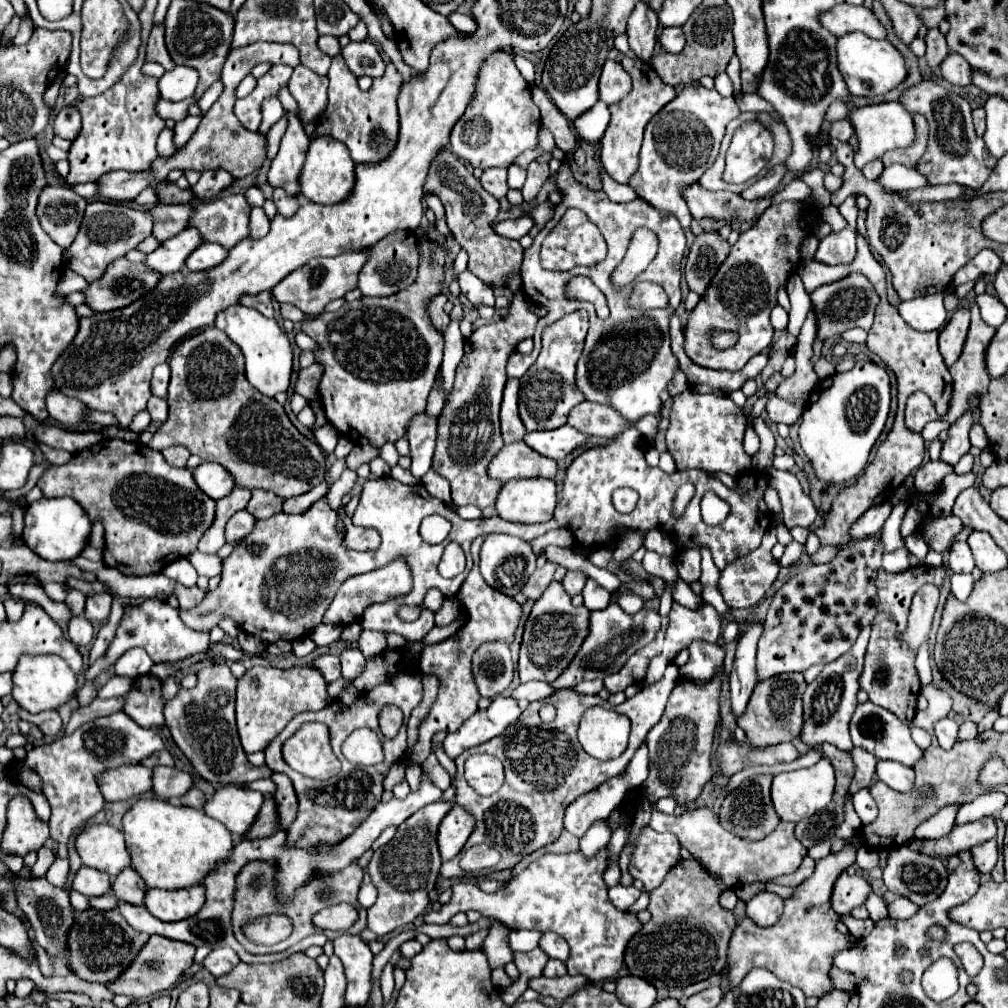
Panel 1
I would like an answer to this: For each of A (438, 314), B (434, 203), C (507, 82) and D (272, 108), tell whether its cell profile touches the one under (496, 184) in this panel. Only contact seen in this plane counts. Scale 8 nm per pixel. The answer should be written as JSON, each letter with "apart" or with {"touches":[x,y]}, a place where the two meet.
{"A":"apart","B":"apart","C":{"touches":[495,167]},"D":"apart"}

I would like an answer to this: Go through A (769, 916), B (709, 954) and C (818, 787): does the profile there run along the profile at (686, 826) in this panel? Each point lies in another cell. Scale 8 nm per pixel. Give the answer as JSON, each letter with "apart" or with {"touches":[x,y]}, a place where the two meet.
{"A":{"touches":[771,890]},"B":{"touches":[701,865]},"C":{"touches":[789,821]}}

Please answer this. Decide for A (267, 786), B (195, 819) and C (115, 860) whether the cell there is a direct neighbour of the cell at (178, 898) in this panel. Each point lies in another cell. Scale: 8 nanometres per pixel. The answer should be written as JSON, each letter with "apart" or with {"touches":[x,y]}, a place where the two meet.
{"A":"apart","B":{"touches":[175,888]},"C":"apart"}

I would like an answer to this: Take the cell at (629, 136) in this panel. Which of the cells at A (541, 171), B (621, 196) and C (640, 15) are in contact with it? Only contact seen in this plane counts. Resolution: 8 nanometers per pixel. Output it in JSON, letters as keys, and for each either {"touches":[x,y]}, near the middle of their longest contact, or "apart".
{"A":"apart","B":{"touches":[612,178]},"C":{"touches":[642,60]}}

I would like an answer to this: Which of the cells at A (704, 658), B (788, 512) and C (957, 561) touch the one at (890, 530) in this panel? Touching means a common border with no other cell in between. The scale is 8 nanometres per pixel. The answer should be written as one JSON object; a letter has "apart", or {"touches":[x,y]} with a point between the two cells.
{"A":"apart","B":"apart","C":"apart"}

